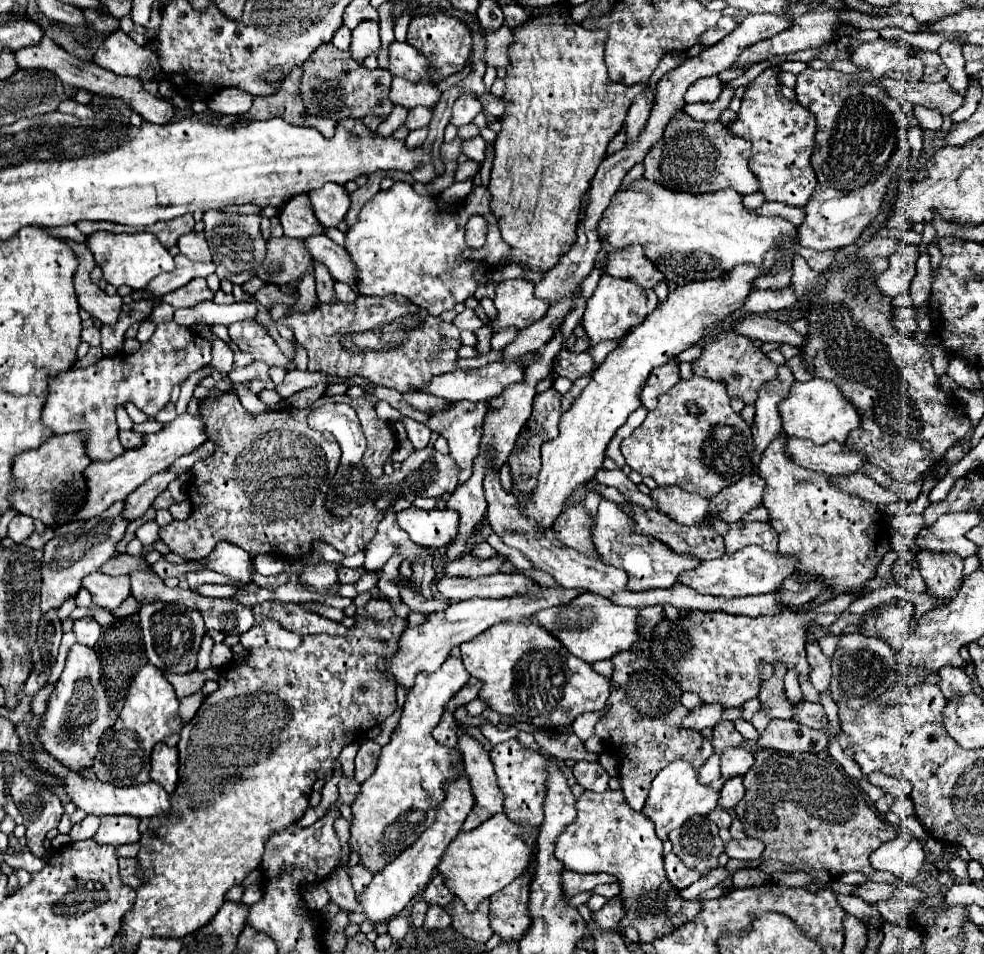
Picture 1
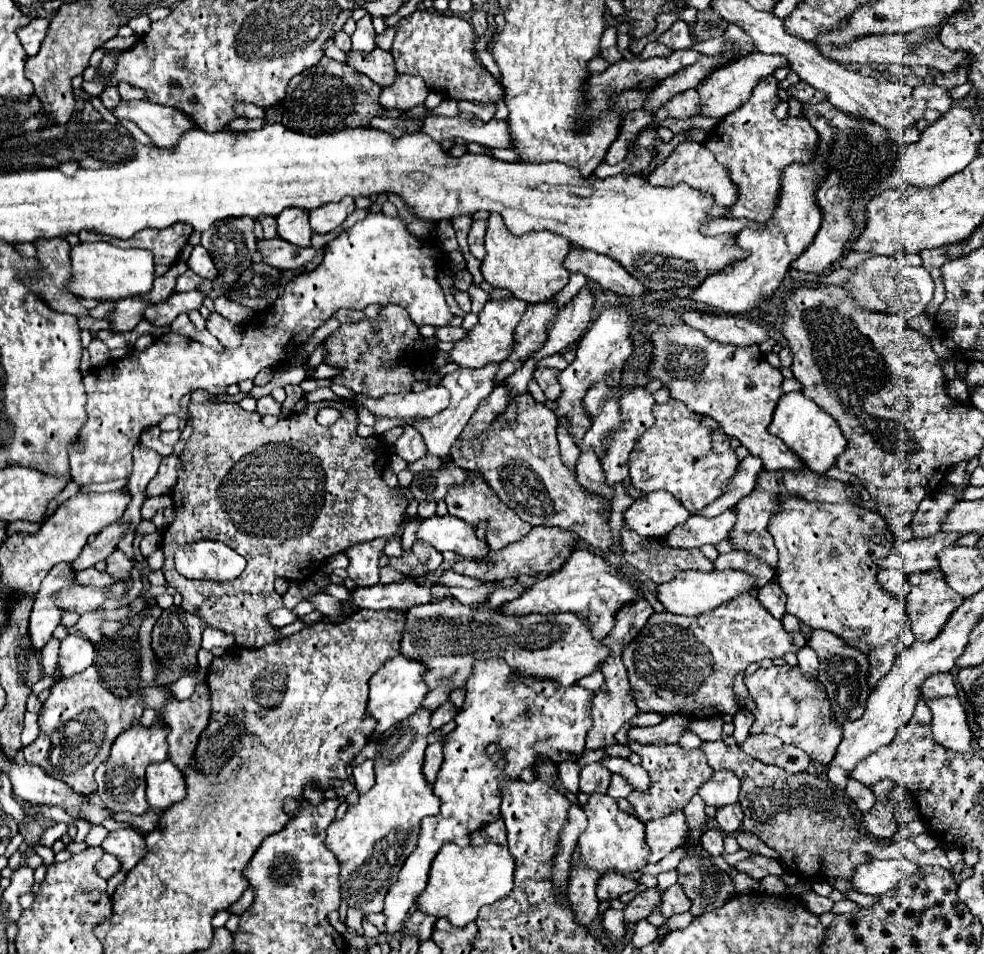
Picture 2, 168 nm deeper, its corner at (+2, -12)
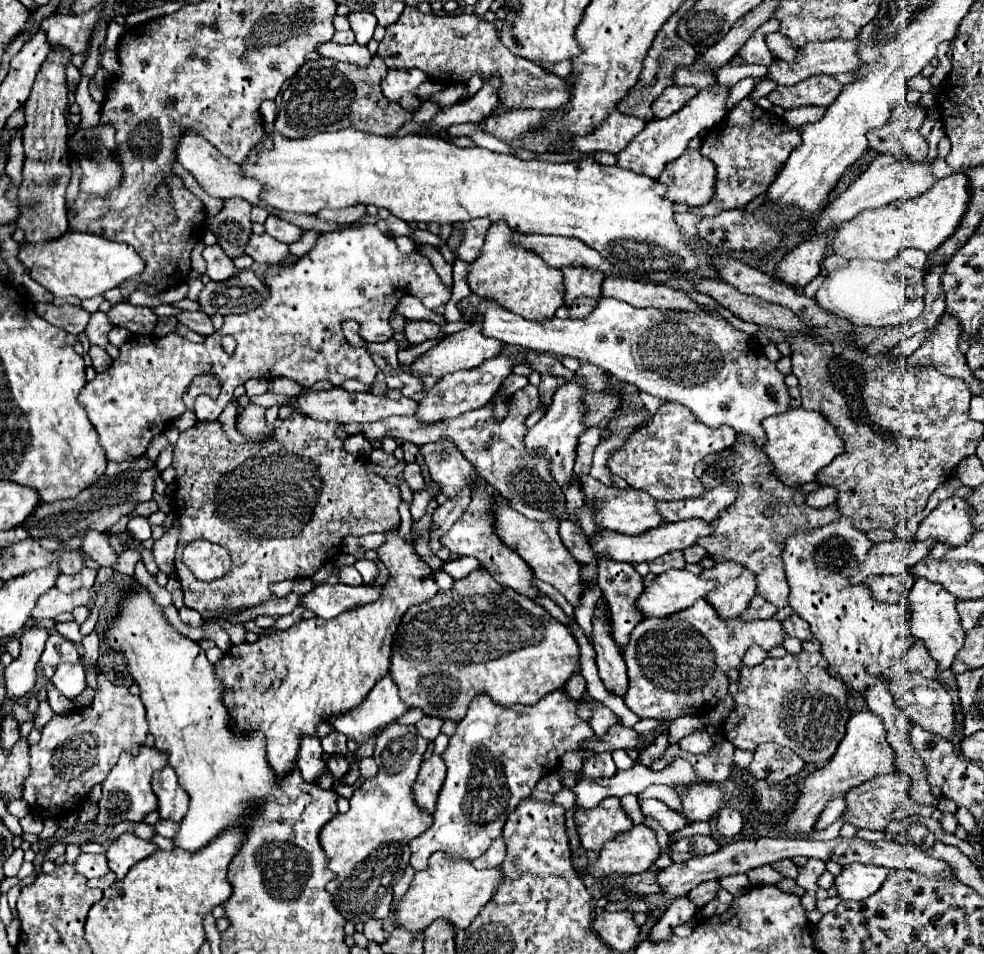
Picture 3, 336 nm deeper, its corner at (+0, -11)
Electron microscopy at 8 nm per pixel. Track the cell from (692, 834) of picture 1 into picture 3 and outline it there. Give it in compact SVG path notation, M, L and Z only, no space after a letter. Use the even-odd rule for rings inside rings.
M709 880L701 886L697 886L695 890L689 892L689 900L697 906L697 908L703 908L707 902L711 902L715 896L717 896L717 888L719 888L719 882L717 880Z

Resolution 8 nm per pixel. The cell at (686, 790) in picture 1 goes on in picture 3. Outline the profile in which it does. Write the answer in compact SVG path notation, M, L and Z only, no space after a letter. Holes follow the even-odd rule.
M633 826L629 834L605 842L605 850L599 852L595 862L589 862L587 872L595 878L611 874L639 874L651 868L659 856L659 844L655 832L647 826Z

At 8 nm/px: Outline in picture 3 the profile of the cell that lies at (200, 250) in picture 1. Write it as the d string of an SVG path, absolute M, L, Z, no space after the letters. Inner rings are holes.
M207 246L203 250L203 258L207 262L207 276L215 282L223 282L235 274L233 260L227 258L227 254L221 250L221 246Z

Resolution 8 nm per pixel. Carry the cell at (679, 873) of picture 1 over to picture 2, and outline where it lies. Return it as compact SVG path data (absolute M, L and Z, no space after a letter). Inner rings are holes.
M675 883L663 891L661 913L665 917L671 917L675 913L685 913L685 911L689 911L689 907L691 907L691 901L687 899L687 893L683 891L683 887L679 887L679 883Z

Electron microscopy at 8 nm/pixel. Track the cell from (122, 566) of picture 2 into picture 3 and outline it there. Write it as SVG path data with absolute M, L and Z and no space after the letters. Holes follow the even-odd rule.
M87 530L85 534L81 534L81 538L83 538L81 548L101 566L111 566L117 560L117 554L109 546L109 540L105 534L101 534L97 530Z

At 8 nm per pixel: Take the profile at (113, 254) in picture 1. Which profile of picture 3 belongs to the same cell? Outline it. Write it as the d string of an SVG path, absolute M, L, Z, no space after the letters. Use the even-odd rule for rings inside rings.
M65 232L65 236L55 238L53 242L25 242L21 244L17 258L35 282L39 282L53 296L61 298L93 298L97 294L105 294L107 290L119 286L123 280L141 274L145 268L143 260L131 246L105 240L89 232Z

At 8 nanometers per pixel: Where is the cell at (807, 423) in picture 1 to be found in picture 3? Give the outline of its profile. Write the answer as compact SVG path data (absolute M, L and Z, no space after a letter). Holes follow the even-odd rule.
M803 408L787 410L785 414L779 416L769 416L763 420L763 430L765 430L765 454L769 462L773 464L773 472L783 484L807 484L813 482L817 472L825 468L837 454L843 450L843 440L835 432L835 428L825 422L825 418L817 412L809 412Z

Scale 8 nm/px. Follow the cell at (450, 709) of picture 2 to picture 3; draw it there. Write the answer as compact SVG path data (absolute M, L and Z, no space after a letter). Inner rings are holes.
M427 716L421 718L421 720L415 724L417 732L419 732L427 742L433 742L433 740L439 736L441 726L443 726L443 720L441 720L441 718L427 718Z

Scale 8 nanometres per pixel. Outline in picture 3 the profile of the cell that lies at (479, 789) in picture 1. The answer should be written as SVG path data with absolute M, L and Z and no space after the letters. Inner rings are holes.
M497 838L489 846L489 850L483 856L479 856L477 860L473 860L471 864L475 868L493 868L493 866L499 866L503 858L505 858L505 842L503 842L503 838Z

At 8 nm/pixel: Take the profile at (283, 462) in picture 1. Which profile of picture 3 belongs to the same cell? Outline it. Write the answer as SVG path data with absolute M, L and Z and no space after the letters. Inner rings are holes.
M293 412L275 430L273 438L275 440L265 446L235 446L227 440L219 422L197 422L193 428L181 432L175 444L173 468L177 472L177 488L173 494L173 508L181 520L175 572L185 594L185 606L197 610L205 620L209 620L213 612L245 610L269 600L269 586L273 582L313 576L329 558L339 554L341 540L349 534L365 536L371 532L387 532L399 524L399 488L367 472L365 462L355 460L343 450L347 434L337 422L319 422ZM197 538L207 538L229 550L233 566L225 578L202 582L193 578L189 570L179 570L179 552L185 542Z

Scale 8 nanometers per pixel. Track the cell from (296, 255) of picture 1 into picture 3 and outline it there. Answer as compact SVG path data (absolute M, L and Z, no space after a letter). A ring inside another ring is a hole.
M243 270L225 282L209 282L197 296L201 312L213 314L245 314L257 308L269 296L261 278L251 270Z

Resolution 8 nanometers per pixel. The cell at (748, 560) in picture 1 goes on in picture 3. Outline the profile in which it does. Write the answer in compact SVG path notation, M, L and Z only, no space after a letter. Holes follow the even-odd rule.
M665 570L663 574L655 576L655 580L649 586L645 586L641 598L637 598L637 610L641 610L645 618L663 618L693 606L695 600L705 598L705 594L713 588L715 588L713 580L703 580L691 574L689 570Z

